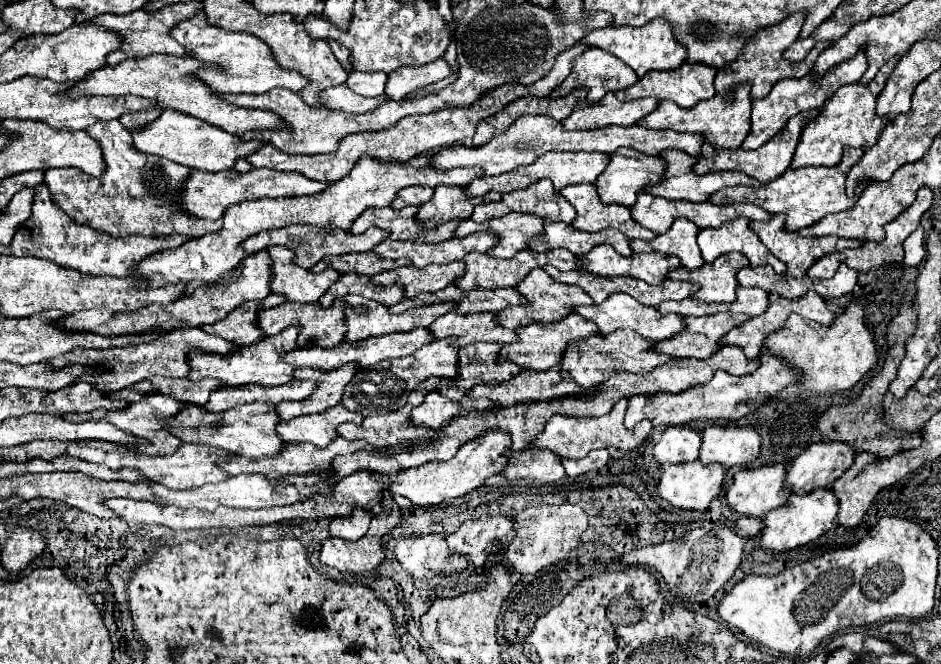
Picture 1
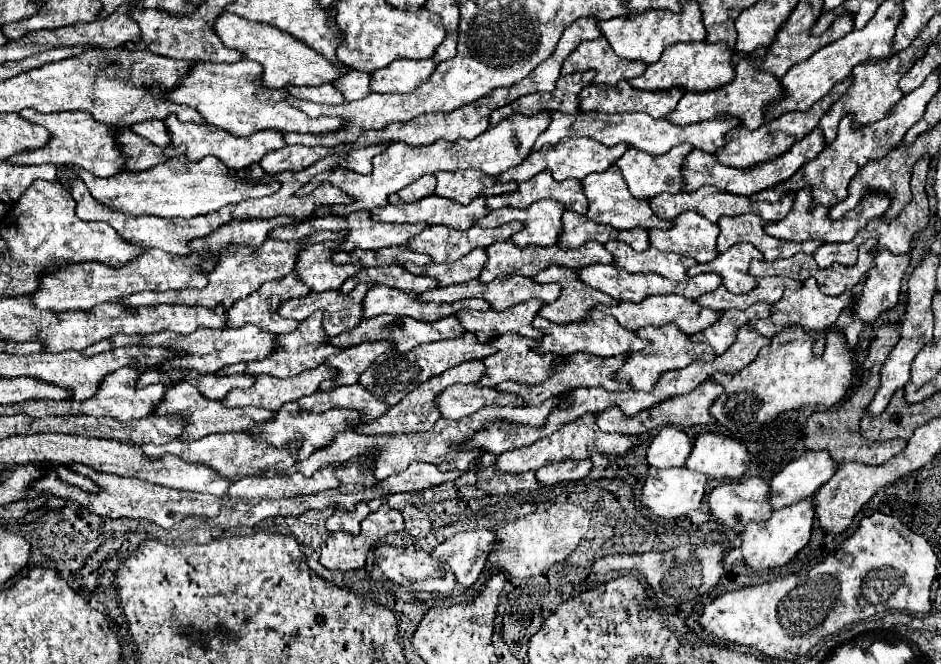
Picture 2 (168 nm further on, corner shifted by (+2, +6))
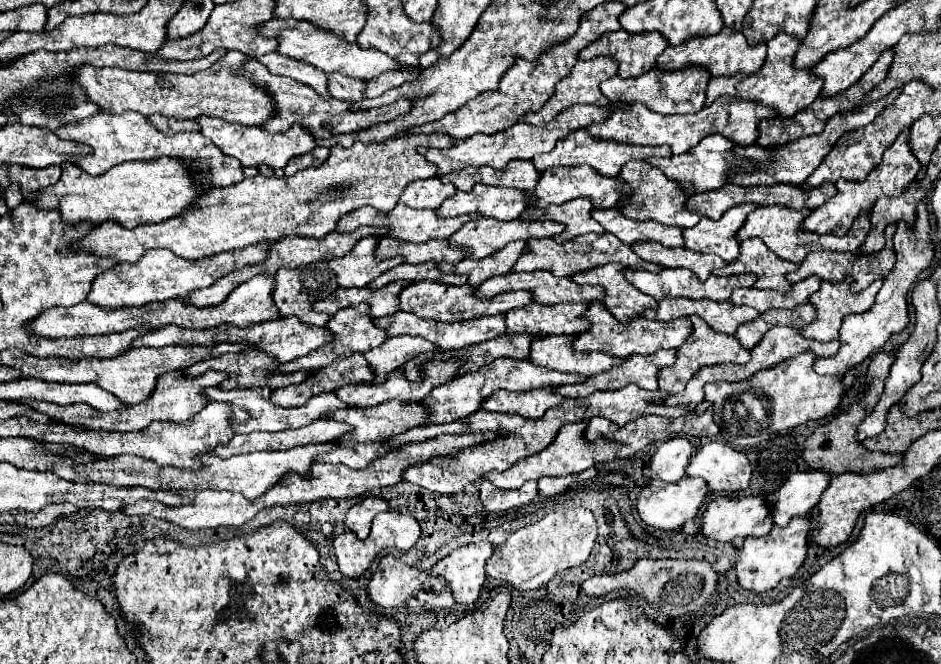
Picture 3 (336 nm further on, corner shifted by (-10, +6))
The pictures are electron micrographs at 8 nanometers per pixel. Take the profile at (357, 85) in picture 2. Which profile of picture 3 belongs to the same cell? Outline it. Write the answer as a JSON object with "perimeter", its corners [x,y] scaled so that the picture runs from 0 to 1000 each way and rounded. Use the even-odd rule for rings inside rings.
{"perimeter":[[[352,108],[348,111],[348,123],[350,123],[350,142],[354,148],[362,148],[362,151],[373,151],[373,154],[379,154],[386,148],[384,136],[388,136],[388,123],[379,120],[379,117],[373,117],[373,114],[367,114],[362,108]]]}

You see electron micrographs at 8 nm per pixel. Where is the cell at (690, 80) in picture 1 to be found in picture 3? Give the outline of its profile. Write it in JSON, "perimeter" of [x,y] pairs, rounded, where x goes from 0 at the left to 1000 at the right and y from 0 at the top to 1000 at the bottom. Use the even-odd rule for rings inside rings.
{"perimeter":[[[768,42],[760,54],[739,54],[739,57],[728,60],[724,69],[709,69],[705,75],[705,81],[698,84],[698,102],[702,102],[702,105],[722,105],[722,102],[739,96],[739,99],[751,102],[756,108],[756,114],[777,114],[781,108],[800,111],[811,99],[813,78],[815,78],[815,72],[813,72],[811,63],[807,63],[804,69],[798,69],[787,48]]]}

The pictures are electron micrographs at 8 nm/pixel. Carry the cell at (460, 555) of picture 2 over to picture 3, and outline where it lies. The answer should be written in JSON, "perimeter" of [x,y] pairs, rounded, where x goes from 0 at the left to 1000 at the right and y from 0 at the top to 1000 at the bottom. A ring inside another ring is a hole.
{"perimeter":[[[507,816],[481,828],[467,843],[460,855],[460,867],[471,867],[481,892],[486,910],[501,913],[507,907],[511,883],[515,877],[515,846],[522,840],[524,822],[520,816]]]}

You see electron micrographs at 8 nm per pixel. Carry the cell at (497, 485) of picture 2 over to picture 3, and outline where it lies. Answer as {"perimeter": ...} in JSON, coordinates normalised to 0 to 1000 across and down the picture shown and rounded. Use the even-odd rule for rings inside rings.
{"perimeter":[[[511,726],[509,750],[518,771],[535,771],[562,759],[571,747],[571,726],[558,726],[552,738],[524,738],[520,726]]]}

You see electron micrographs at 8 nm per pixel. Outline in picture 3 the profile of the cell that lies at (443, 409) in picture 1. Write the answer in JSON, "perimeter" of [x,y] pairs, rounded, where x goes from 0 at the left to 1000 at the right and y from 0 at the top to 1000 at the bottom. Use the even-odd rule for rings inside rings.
{"perimeter":[[[571,584],[562,593],[541,593],[528,590],[520,605],[515,605],[515,617],[532,620],[532,623],[552,623],[556,630],[575,630],[583,614],[590,614],[600,599],[590,590],[590,584]]]}

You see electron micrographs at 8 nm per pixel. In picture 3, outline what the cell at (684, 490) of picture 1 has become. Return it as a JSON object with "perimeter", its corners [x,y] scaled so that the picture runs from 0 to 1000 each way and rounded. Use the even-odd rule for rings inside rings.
{"perimeter":[[[728,717],[717,729],[694,723],[688,735],[683,735],[679,741],[675,765],[688,792],[694,792],[698,798],[722,798],[730,783],[736,783],[741,777],[751,744],[753,744],[753,732],[749,732],[747,720],[730,720]]]}

